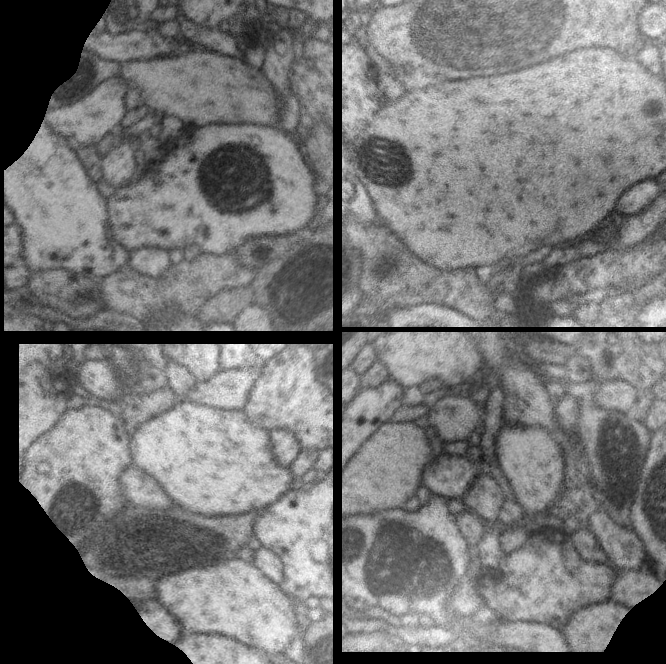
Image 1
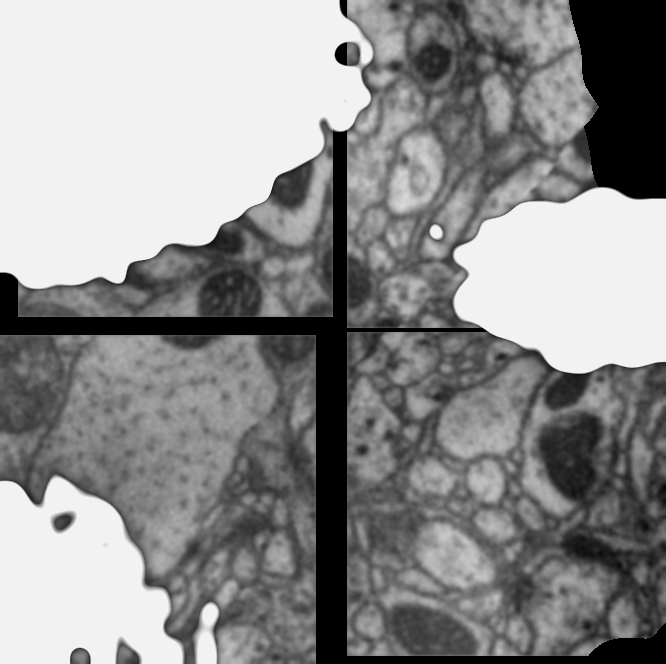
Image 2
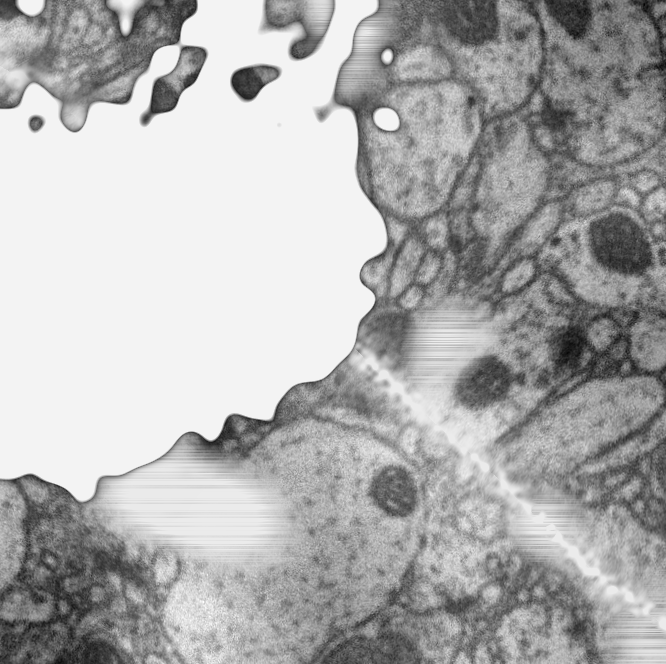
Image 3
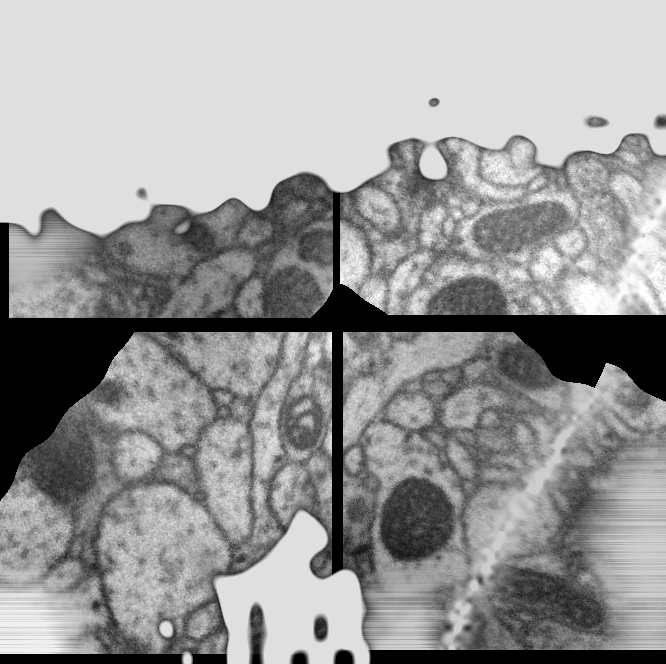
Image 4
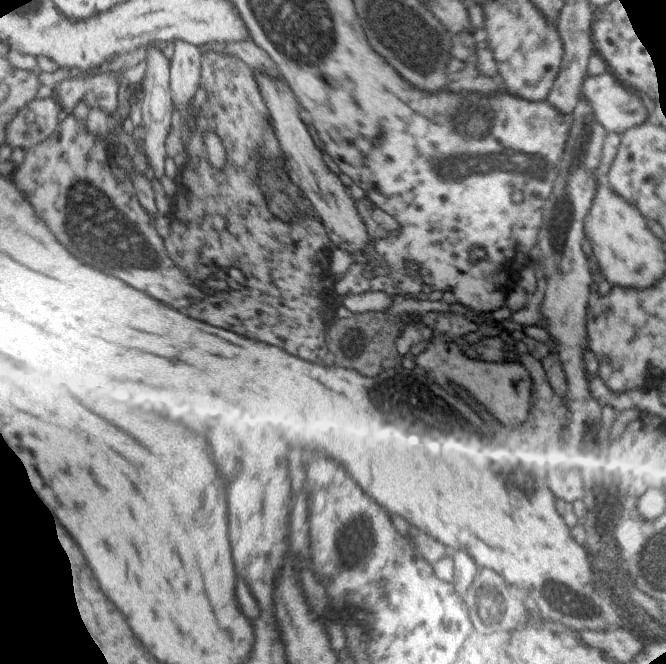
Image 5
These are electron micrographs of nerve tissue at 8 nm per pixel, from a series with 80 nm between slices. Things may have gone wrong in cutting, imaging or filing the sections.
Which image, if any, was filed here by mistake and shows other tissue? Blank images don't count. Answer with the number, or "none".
5

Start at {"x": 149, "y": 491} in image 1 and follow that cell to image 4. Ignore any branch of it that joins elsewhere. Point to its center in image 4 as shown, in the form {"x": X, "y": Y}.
{"x": 139, "y": 454}

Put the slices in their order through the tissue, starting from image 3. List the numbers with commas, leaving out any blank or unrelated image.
3, 1, 2, 4

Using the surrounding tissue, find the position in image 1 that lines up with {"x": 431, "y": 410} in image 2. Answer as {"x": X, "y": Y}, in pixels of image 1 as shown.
{"x": 380, "y": 420}

